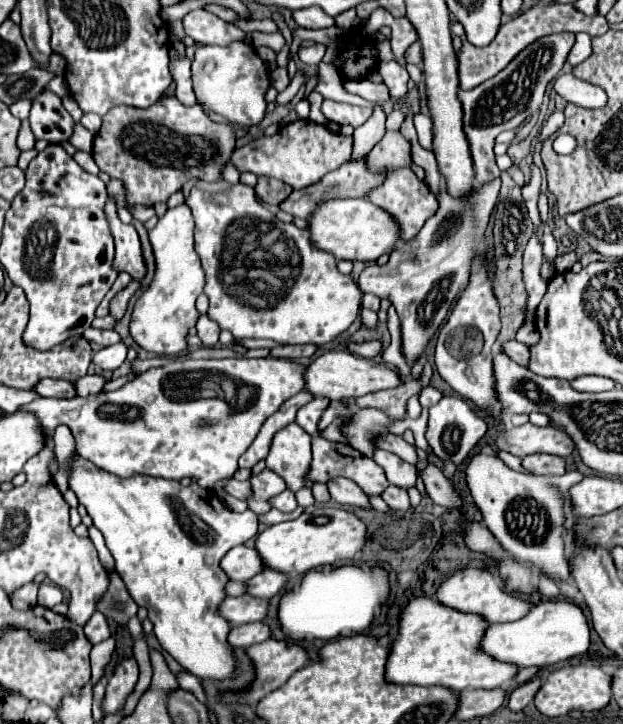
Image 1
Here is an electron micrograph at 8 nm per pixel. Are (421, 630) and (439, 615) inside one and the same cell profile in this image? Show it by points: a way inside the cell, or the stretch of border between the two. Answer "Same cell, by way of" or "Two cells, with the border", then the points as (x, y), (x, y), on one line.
Same cell, by way of (426, 631)

